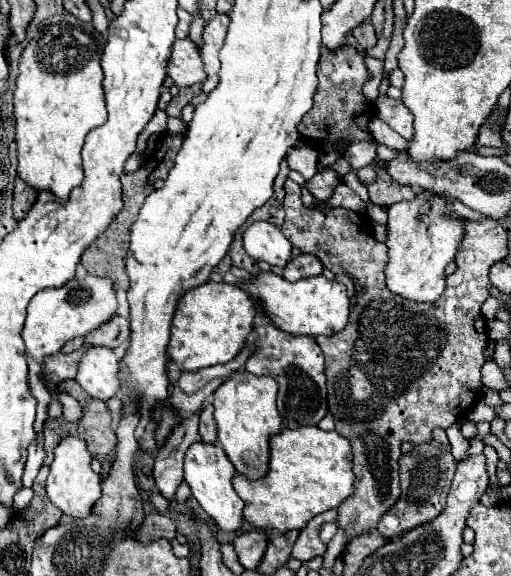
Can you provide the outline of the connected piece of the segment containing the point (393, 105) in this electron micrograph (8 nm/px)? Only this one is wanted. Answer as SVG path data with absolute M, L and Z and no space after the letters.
M385 95L385 97L379 97L373 107L375 107L375 113L391 129L395 129L407 141L413 139L413 115L409 113L409 109L403 105L401 99L391 99Z

